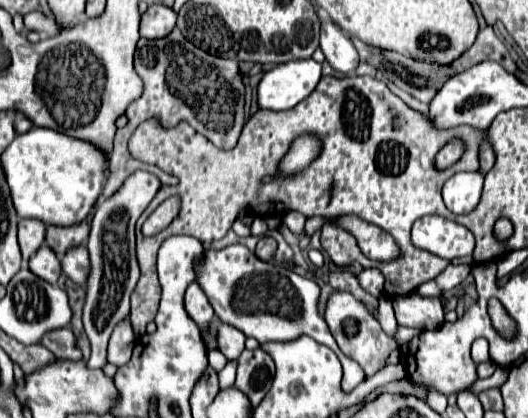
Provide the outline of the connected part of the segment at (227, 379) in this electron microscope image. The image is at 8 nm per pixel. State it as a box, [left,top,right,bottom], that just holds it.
[218,362,236,388]

